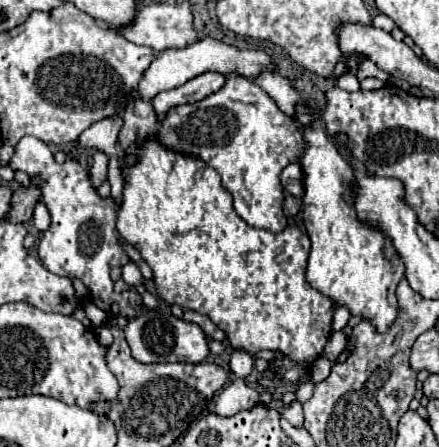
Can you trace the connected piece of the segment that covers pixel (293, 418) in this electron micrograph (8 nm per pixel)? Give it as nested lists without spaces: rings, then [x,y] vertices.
[[[273,400],[268,407],[276,409],[281,416],[287,419],[294,427],[303,428],[304,414],[302,404],[297,400],[290,404],[290,407],[285,408],[281,400]]]

